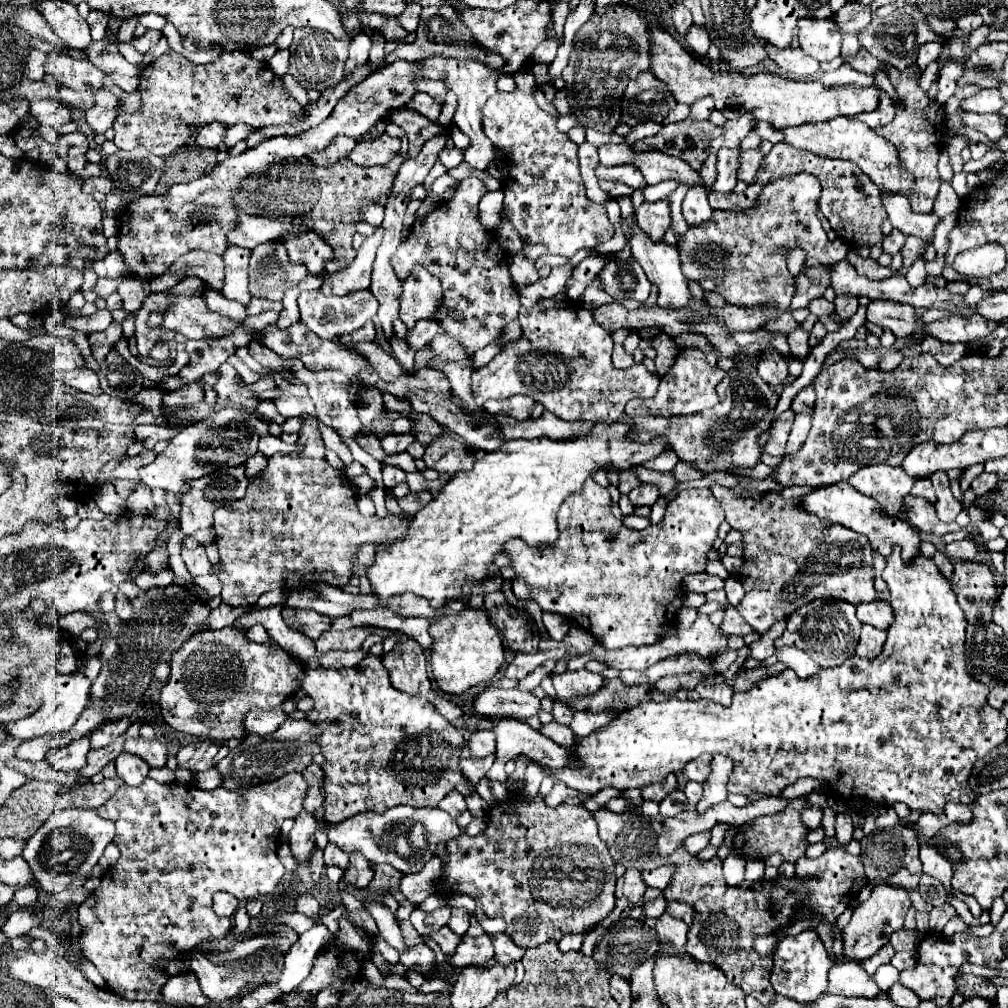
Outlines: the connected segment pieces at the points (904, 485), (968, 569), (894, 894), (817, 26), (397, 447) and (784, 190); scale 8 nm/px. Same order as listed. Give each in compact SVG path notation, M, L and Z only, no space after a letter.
M874 465L860 469L860 473L850 477L850 483L864 495L880 501L886 513L898 513L902 499L912 491L916 477L908 475L902 467Z
M960 561L948 579L970 625L992 623L992 605L998 601L994 571L986 563Z
M888 885L872 889L870 897L852 911L850 923L842 929L846 961L862 961L866 957L872 957L880 947L884 947L890 941L890 935L894 931L902 929L904 917L910 907L912 907L912 901L908 897L908 891L904 891L904 889L888 887Z
M804 17L798 21L798 41L804 53L818 61L832 61L840 55L842 35L834 21Z
M414 429L406 435L396 435L396 433L390 433L390 435L384 435L380 437L380 445L384 449L384 453L392 455L392 453L402 453L406 451L406 447L414 441Z
M798 173L768 183L762 189L756 207L730 209L730 211L716 209L708 221L704 221L698 227L688 227L686 233L678 235L678 251L680 251L684 277L688 281L696 281L704 291L720 293L732 305L752 307L762 301L778 301L780 311L786 311L792 301L792 295L796 293L796 287L794 287L794 275L788 271L786 257L782 251L788 249L792 251L800 247L806 251L805 264L807 263L809 267L832 267L838 261L842 261L850 249L848 243L844 241L836 243L828 239L820 219L816 217L816 207L818 207L816 197L820 197L820 183L816 181L816 177L810 177L808 173Z

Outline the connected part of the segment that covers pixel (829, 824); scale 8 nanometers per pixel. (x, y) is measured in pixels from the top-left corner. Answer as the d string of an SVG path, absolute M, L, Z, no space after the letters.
M826 807L826 813L822 817L822 827L824 827L824 835L828 835L828 837L834 837L834 819L836 819L834 809Z

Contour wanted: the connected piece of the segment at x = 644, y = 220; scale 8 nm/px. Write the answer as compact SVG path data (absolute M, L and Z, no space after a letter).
M658 199L654 203L644 201L638 207L638 225L652 237L652 241L662 241L666 229L670 227L670 203L666 199Z

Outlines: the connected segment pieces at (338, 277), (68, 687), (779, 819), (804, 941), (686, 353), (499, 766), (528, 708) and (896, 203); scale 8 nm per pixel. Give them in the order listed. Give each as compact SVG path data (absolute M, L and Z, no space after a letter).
M378 227L374 237L369 237L358 251L358 261L352 261L352 265L344 267L340 273L334 273L330 277L330 283L326 283L322 287L322 291L327 295L348 295L352 291L368 289L372 263L374 263L376 251L381 245L383 233L383 227Z
M56 673L56 677L52 679L52 683L48 687L52 687L52 695L46 697L42 709L38 709L32 717L26 717L26 719L20 719L20 721L12 721L12 723L4 723L4 727L8 729L8 733L12 737L16 737L20 741L28 741L28 739L34 739L34 737L40 737L40 735L46 735L46 733L68 731L76 723L76 719L80 717L84 707L88 705L92 681L86 679L82 673L70 673L70 675Z
M786 809L784 813L776 816L762 816L757 820L763 829L738 829L738 835L734 839L736 853L740 853L744 857L754 857L754 859L766 859L772 853L780 853L784 857L784 861L790 861L790 863L798 861L804 855L804 851L808 847L808 843L806 843L808 829L802 825L798 811L792 813L792 809Z
M808 929L796 937L784 937L784 941L778 943L776 953L774 953L774 967L772 967L770 981L778 995L792 997L796 1001L814 1001L816 997L820 997L820 993L826 993L828 971L832 969L832 965L834 961L828 955L818 933L814 929Z
M682 349L676 357L676 363L670 367L670 371L660 379L658 387L658 397L654 397L648 403L648 413L654 415L690 415L698 413L702 409L708 409L716 405L718 395L716 395L716 385L722 381L724 371L720 367L712 367L706 361L706 355L698 349Z
M498 719L498 721L494 721L492 731L496 733L498 755L496 752L496 759L486 774L486 777L490 780L506 784L508 781L508 775L505 772L506 762L508 759L514 759L514 757L522 755L522 753L528 755L534 763L540 763L540 765L550 767L550 769L564 769L564 767L578 769L582 765L582 761L572 753L572 747L562 747L562 745L554 743L550 737L544 737L540 731L534 731L532 727L528 727L522 721L516 721L516 719Z
M491 689L474 699L476 713L487 716L514 716L528 719L538 715L540 699L530 692L513 689Z
M880 187L880 197L882 197L882 205L888 213L888 219L890 219L892 227L900 229L904 235L914 235L914 237L920 237L924 241L932 239L934 229L940 223L940 219L936 215L914 213L910 209L906 197L888 195L888 189L884 189L884 187Z

